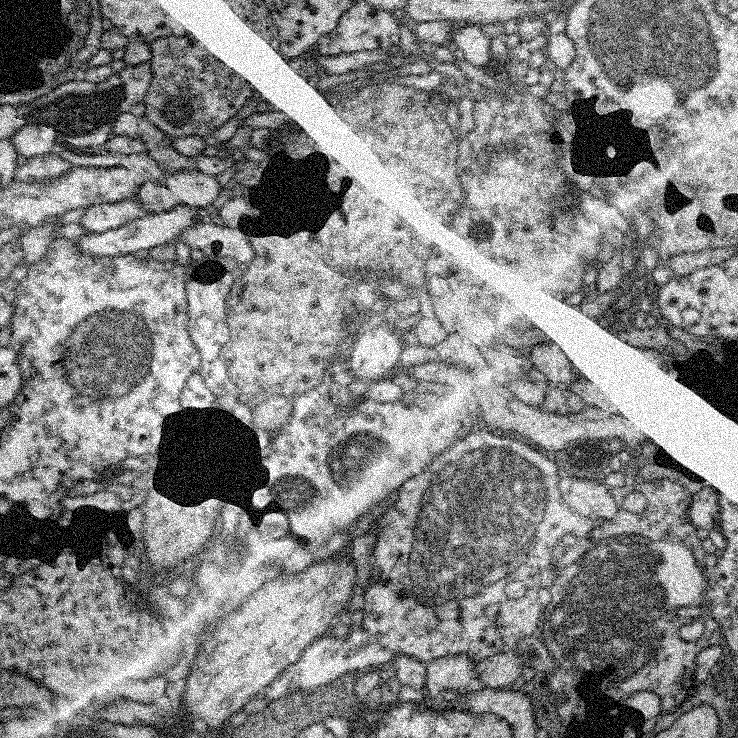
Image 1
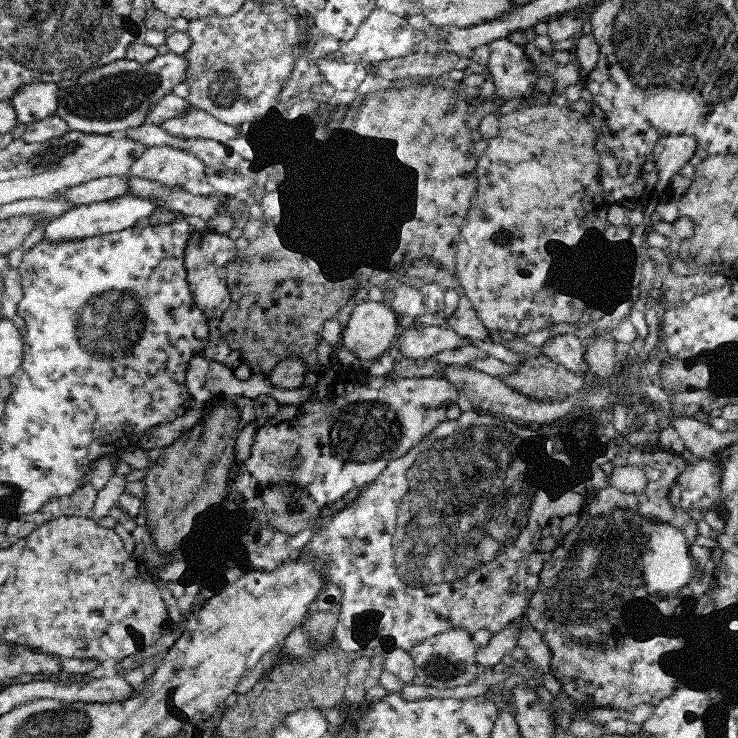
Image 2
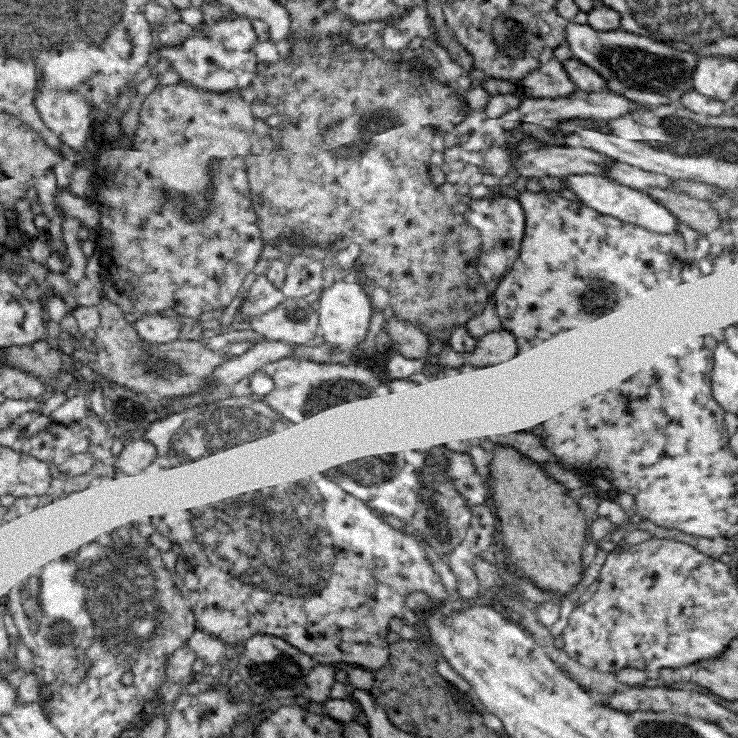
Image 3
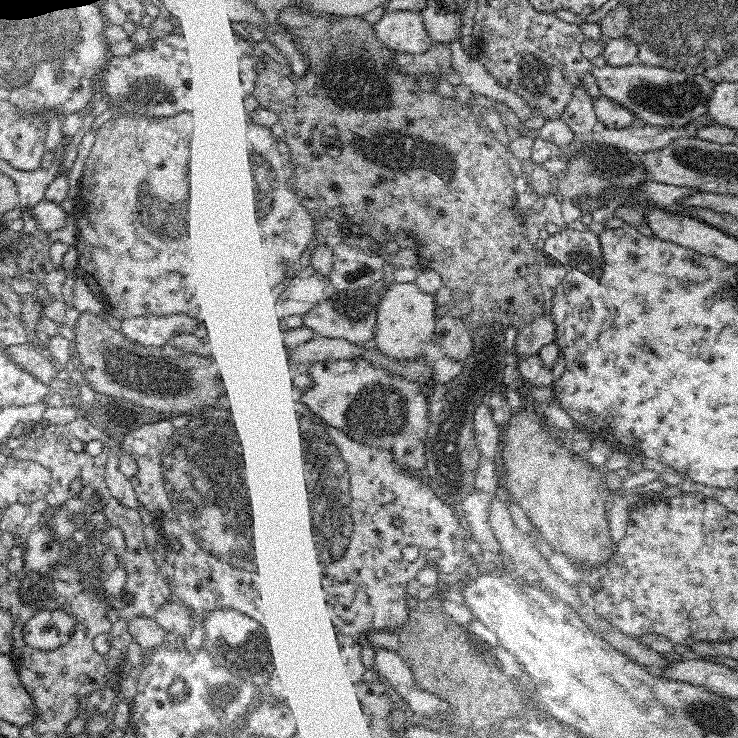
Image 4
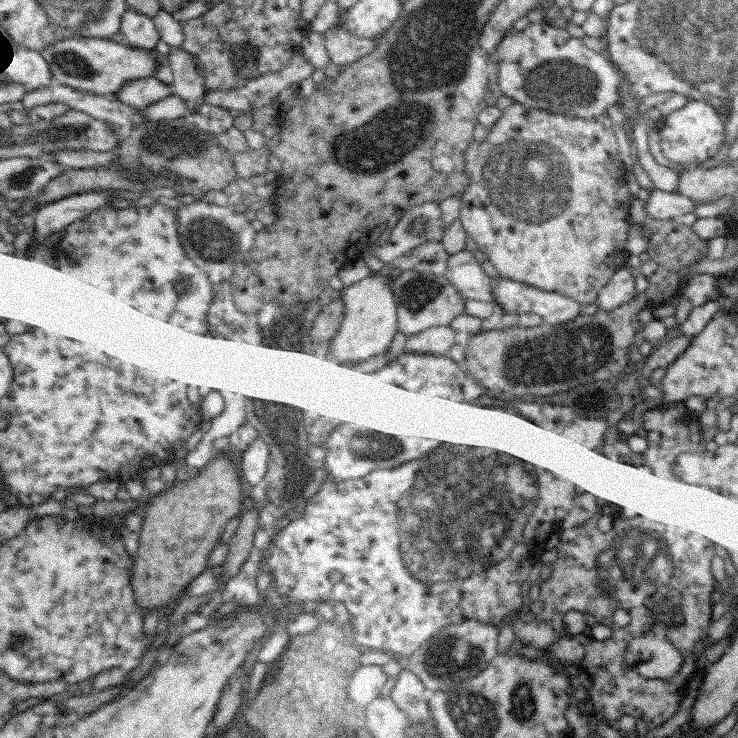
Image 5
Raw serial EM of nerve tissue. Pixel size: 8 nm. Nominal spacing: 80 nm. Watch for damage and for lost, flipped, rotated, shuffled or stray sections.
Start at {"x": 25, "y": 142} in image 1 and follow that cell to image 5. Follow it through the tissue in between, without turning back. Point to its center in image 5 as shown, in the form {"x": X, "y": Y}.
{"x": 26, "y": 66}

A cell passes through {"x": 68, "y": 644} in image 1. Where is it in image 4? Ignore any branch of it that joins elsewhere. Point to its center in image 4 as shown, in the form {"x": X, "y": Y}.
{"x": 691, "y": 571}

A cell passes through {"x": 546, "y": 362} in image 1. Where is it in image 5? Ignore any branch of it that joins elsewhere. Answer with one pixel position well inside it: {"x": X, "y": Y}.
{"x": 515, "y": 296}

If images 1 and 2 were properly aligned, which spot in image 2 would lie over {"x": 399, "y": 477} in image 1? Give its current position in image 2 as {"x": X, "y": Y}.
{"x": 384, "y": 464}

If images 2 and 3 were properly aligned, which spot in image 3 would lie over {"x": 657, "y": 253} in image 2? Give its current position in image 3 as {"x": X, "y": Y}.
{"x": 54, "y": 235}

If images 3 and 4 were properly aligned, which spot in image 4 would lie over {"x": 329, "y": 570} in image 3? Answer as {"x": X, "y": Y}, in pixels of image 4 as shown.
{"x": 352, "y": 536}

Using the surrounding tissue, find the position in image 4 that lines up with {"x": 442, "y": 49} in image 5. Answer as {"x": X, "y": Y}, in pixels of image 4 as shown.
{"x": 338, "y": 72}

